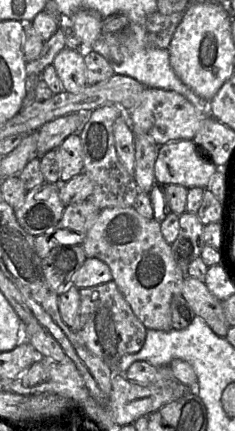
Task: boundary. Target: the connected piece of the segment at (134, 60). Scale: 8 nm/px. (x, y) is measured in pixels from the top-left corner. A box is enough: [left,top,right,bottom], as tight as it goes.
[92,38,209,109]

